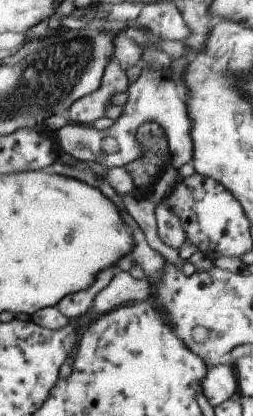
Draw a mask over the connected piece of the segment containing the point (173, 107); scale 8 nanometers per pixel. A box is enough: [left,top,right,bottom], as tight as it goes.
[112,57,192,170]

